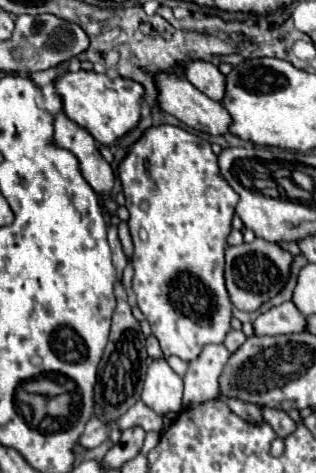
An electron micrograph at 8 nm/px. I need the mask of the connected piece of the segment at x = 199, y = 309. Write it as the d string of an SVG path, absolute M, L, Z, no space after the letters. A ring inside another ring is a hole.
M171 124L151 126L143 132L121 160L119 180L125 194L125 206L131 214L127 224L135 244L131 262L135 270L133 292L137 296L139 310L151 324L151 332L159 340L163 354L191 362L199 356L205 344L223 344L231 330L231 300L225 290L223 266L227 234L231 232L231 218L239 196L225 180L221 180L217 156L211 152L211 144ZM141 228L147 232L147 238L141 238Z

